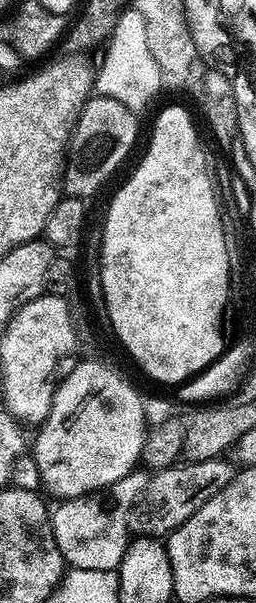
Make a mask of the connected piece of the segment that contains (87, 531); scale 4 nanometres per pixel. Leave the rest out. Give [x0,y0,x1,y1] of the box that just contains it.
[51,468,150,570]

